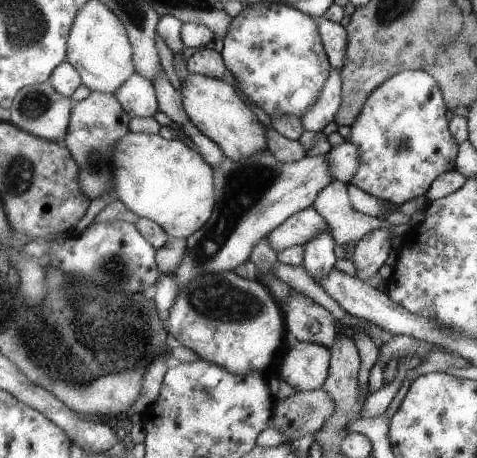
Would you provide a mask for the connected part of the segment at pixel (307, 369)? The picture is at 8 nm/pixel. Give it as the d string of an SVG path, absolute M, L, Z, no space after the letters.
M307 341L287 345L280 358L278 375L294 390L321 389L329 376L331 350Z

